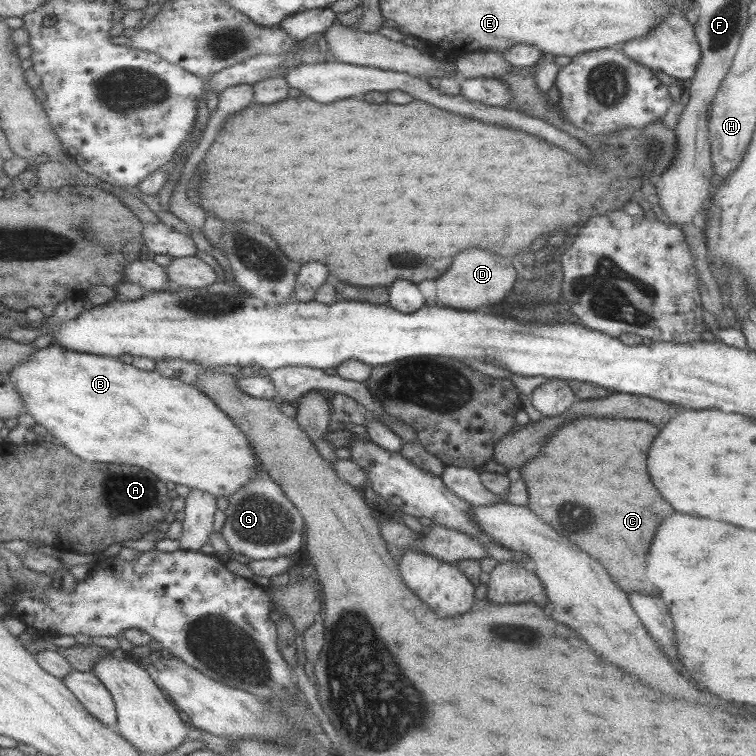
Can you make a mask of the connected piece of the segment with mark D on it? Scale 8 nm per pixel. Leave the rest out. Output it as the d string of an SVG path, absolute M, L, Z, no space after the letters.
M469 248L453 256L449 270L435 280L436 296L439 302L454 309L473 310L477 306L489 306L503 300L507 290L517 278L515 267L507 258L487 252L483 248Z

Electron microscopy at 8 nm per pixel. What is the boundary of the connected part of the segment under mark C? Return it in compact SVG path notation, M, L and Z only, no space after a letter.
M579 417L565 421L551 432L538 454L520 468L520 478L525 480L528 492L526 508L550 524L555 532L571 540L571 544L589 552L601 567L605 566L614 583L625 592L655 592L655 588L647 588L647 584L643 584L643 554L651 544L651 536L659 520L673 512L651 486L645 472L645 454L653 436L657 436L657 428L643 420Z

